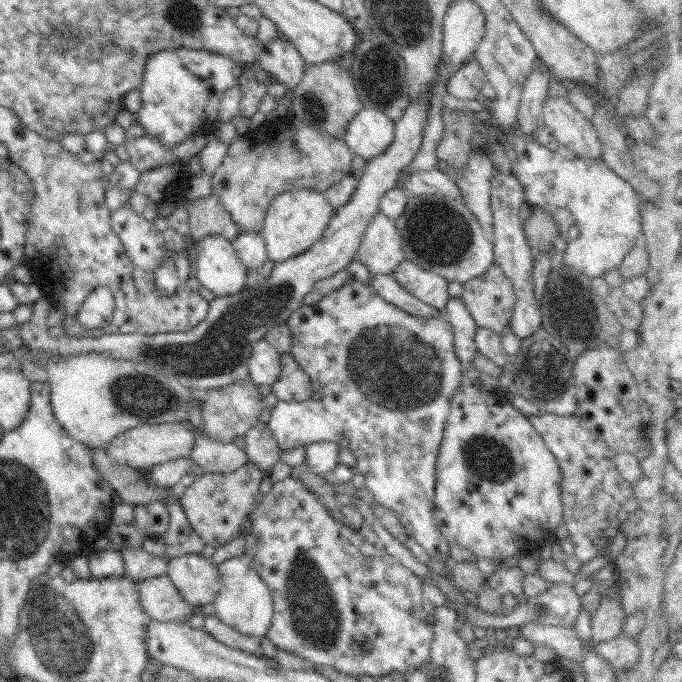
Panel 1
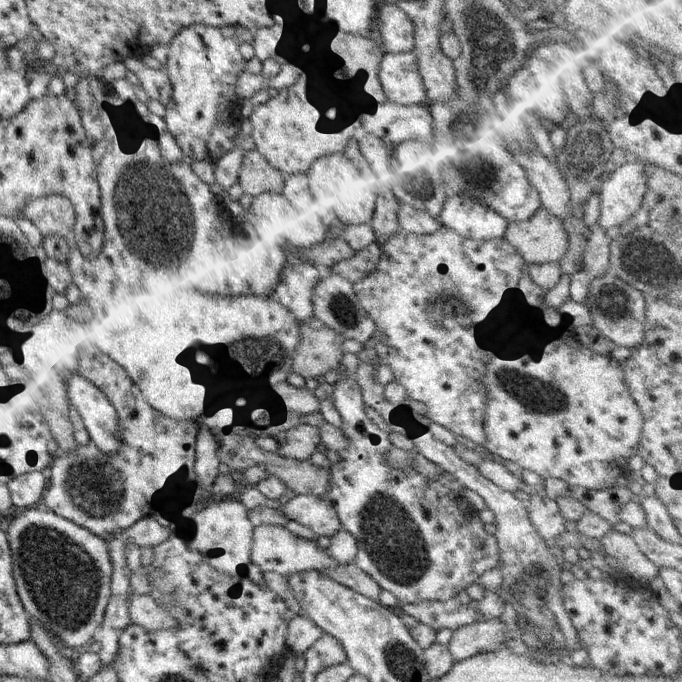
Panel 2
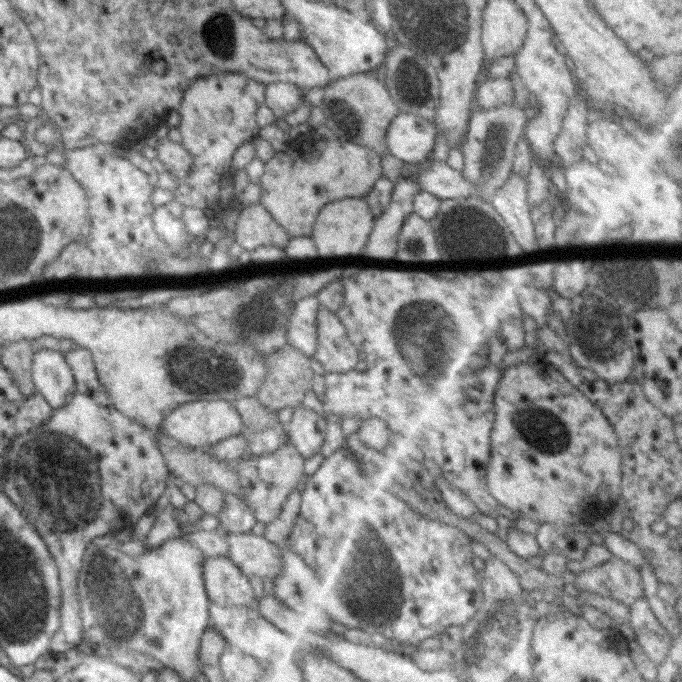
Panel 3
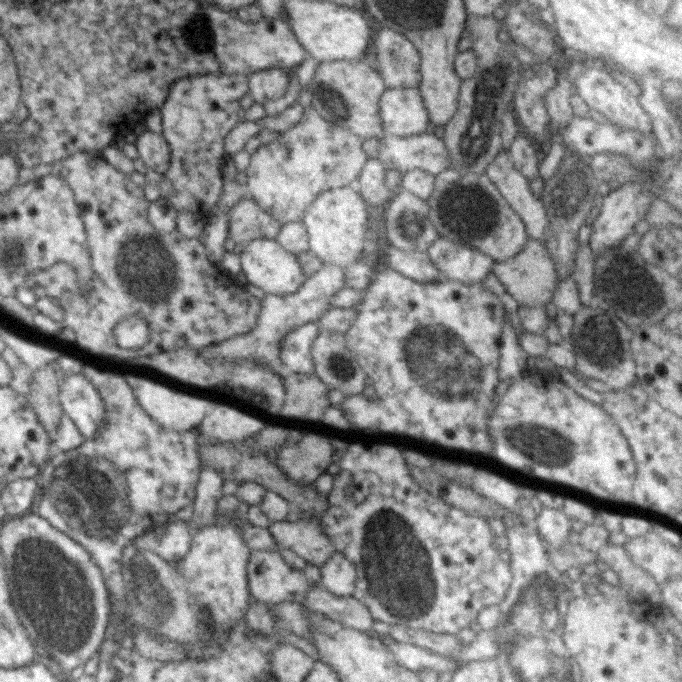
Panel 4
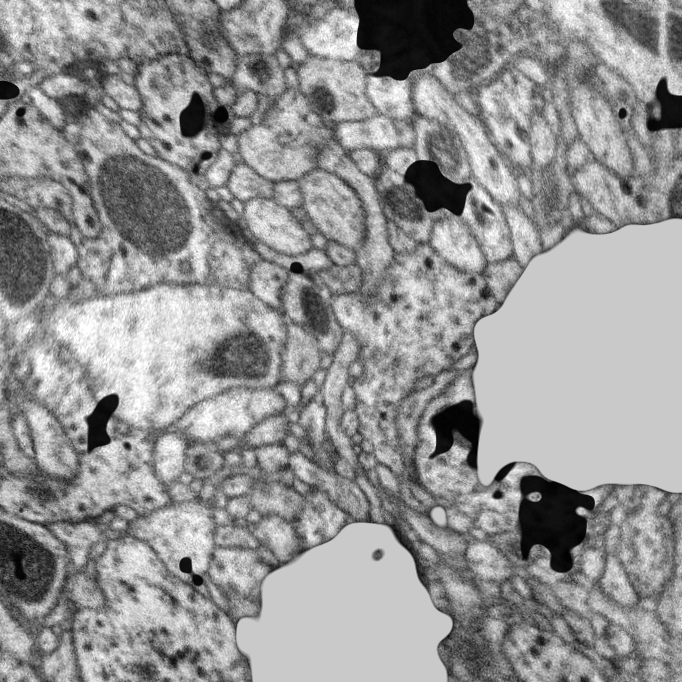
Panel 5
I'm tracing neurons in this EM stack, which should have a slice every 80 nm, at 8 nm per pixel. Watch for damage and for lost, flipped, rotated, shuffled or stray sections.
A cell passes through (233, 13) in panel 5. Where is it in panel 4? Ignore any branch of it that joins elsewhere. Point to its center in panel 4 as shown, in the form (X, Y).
(111, 55)

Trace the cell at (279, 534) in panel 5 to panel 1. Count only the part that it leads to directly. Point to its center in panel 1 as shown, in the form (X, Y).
(199, 580)

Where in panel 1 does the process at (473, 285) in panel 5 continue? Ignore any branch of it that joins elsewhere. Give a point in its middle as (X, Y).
(389, 375)

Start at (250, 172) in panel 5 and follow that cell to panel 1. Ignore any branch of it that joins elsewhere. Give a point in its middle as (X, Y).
(207, 217)

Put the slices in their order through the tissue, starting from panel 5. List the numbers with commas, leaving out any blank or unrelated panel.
5, 2, 4, 3, 1

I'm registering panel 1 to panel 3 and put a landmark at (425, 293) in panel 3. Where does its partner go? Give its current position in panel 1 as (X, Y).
(389, 319)

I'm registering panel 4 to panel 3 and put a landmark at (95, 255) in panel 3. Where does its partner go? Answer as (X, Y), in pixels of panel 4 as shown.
(85, 268)

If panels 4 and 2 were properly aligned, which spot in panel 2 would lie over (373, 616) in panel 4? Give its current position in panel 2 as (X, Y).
(371, 584)

